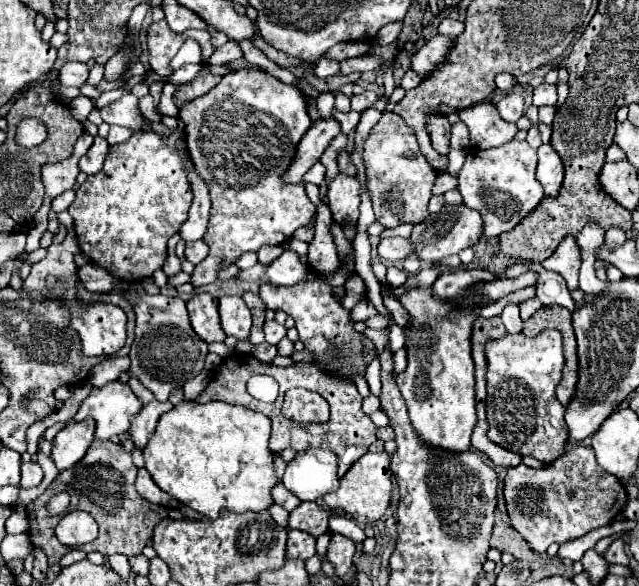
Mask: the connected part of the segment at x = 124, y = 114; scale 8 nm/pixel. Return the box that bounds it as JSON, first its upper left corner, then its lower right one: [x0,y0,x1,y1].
[100,94,178,138]

